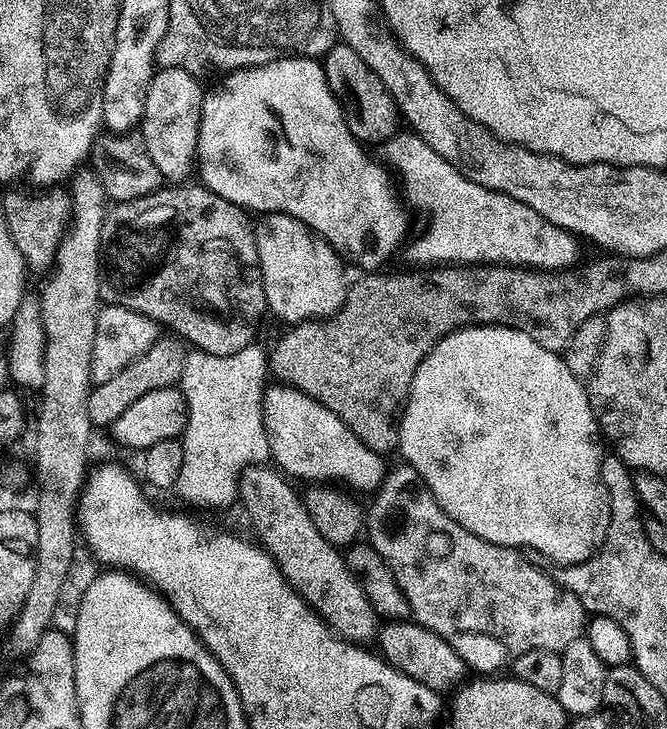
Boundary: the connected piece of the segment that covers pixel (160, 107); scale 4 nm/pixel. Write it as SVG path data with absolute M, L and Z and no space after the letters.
M163 68L155 73L146 90L144 117L140 119L138 131L146 142L154 166L158 166L161 177L168 182L184 182L193 175L196 163L198 130L202 118L202 106L206 95L200 89L201 81L185 70Z

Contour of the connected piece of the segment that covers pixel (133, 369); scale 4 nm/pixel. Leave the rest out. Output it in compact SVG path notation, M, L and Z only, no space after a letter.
M156 339L154 346L150 346L150 350L146 350L146 354L134 358L134 362L130 362L130 366L126 366L126 370L118 370L118 374L114 374L114 378L110 378L110 382L97 384L89 391L86 410L90 414L90 422L93 426L97 429L107 429L116 421L118 414L124 413L132 403L138 402L138 398L142 398L142 394L150 394L150 390L175 388L179 385L186 348L179 339L168 339L172 340Z

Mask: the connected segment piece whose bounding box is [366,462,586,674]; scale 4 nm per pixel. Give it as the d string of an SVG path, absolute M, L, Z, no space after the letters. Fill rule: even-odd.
M400 462L393 472L391 469L385 475L371 500L372 505L367 505L366 508L367 543L371 544L374 550L378 550L378 554L382 554L382 558L386 558L398 586L402 586L402 594L406 594L406 602L410 602L411 619L415 623L426 626L426 630L434 630L434 634L438 634L438 638L445 640L462 657L469 669L472 667L476 671L473 673L499 673L501 670L507 669L513 660L526 654L526 650L554 650L561 653L566 646L570 646L570 642L579 640L585 635L586 613L582 602L578 598L574 598L574 594L570 594L570 590L557 584L545 569L539 568L537 564L531 564L524 556L523 551L507 548L494 542L486 542L482 538L478 538L478 534L470 534L470 530L458 526L458 522L454 522L454 518L450 518L450 514L446 514L446 510L442 510L442 506L438 506L434 494L430 494L426 482L422 482L418 470L411 468L408 463Z

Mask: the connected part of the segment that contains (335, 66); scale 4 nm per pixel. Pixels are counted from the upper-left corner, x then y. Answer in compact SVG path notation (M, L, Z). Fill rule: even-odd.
M342 42L333 44L332 48L324 53L322 63L326 82L336 96L336 101L340 103L346 126L350 130L350 134L354 134L356 140L361 142L369 140L370 143L379 145L388 137L396 135L398 113L394 98L390 98L386 86L382 86L382 81L378 78L378 74L374 74L374 70L370 70L370 66L366 66L366 62L362 62L362 58L358 58L358 54L354 54L354 50L350 50L350 46L346 46Z

